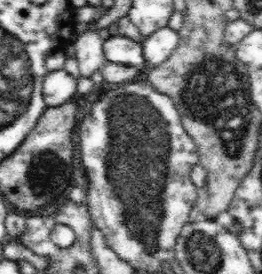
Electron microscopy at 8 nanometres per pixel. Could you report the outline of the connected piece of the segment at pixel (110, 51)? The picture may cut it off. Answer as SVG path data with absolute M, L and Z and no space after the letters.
M111 36L104 41L103 52L107 61L135 66L141 72L145 70L145 59L141 43L134 42L125 36Z

